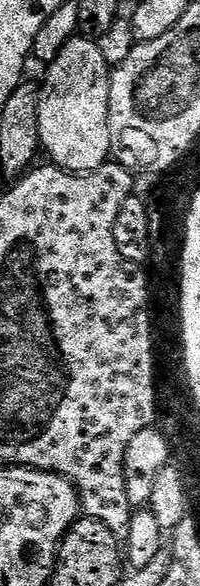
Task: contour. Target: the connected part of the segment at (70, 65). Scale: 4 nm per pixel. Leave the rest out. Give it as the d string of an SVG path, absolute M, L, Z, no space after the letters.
M76 37L70 39L65 45L65 49L61 49L61 53L57 53L57 57L49 64L46 64L45 71L47 76L44 77L41 90L39 92L39 146L47 153L51 159L50 162L56 167L64 167L66 171L92 171L108 162L112 158L111 154L111 134L109 133L109 85L111 84L112 67L105 61L105 57L101 57L101 49L98 42L93 39L84 39Z

